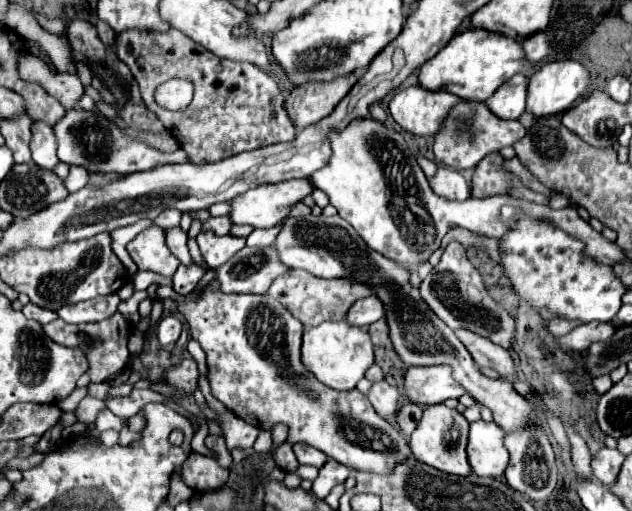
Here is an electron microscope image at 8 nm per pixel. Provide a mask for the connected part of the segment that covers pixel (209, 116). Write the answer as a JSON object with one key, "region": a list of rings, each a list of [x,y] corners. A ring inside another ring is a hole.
{"region":[[[174,28],[168,32],[124,30],[116,36],[116,48],[118,58],[132,70],[148,110],[160,118],[194,164],[218,162],[244,150],[294,140],[296,130],[284,110],[282,90],[270,74],[250,62],[216,58],[210,50],[204,50],[204,46]],[[172,78],[188,78],[194,86],[192,102],[180,112],[164,110],[154,102],[154,90]]]}

